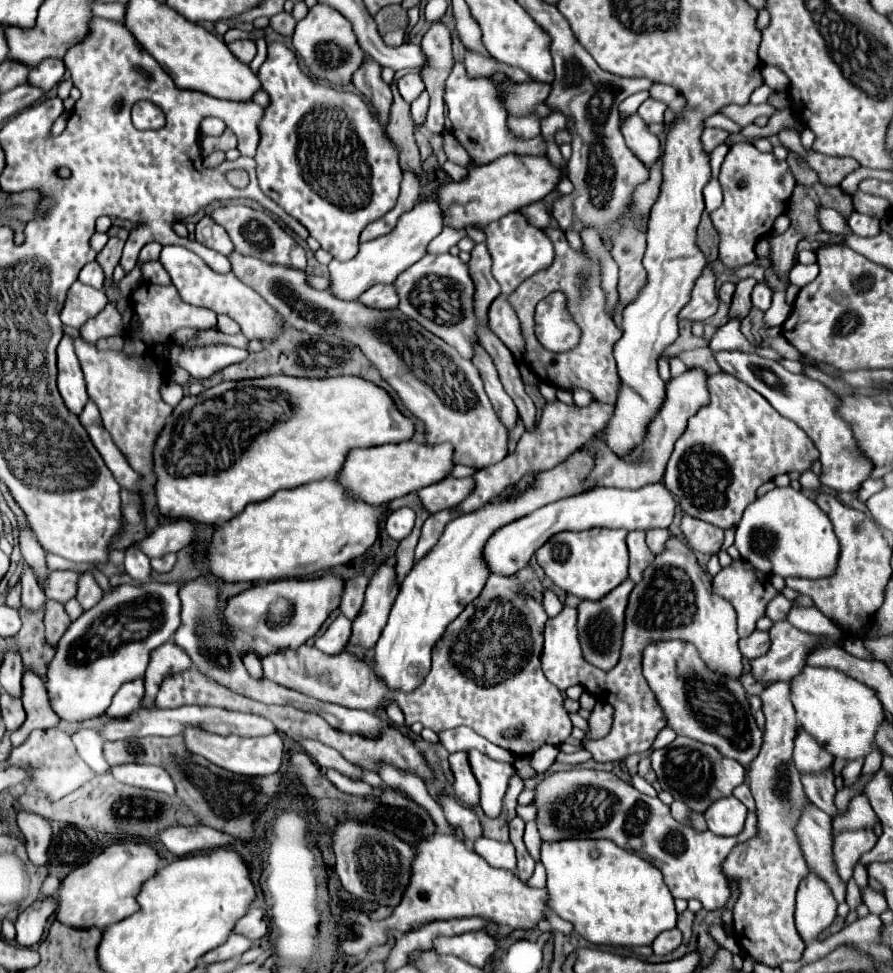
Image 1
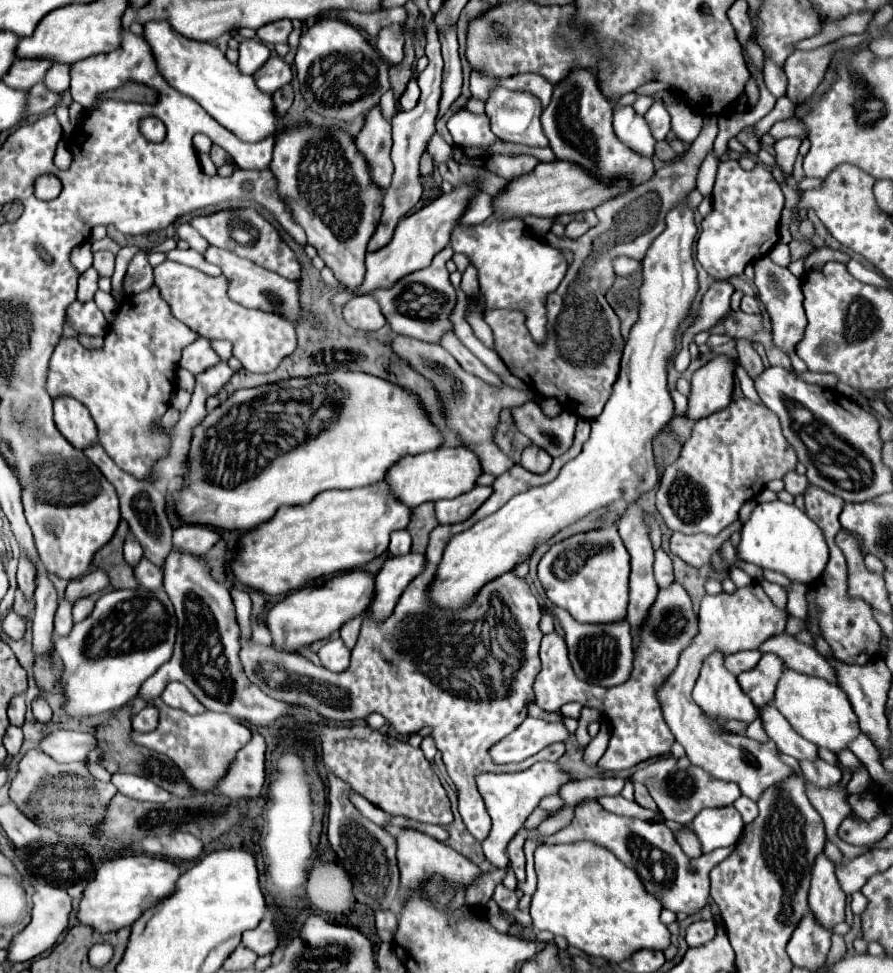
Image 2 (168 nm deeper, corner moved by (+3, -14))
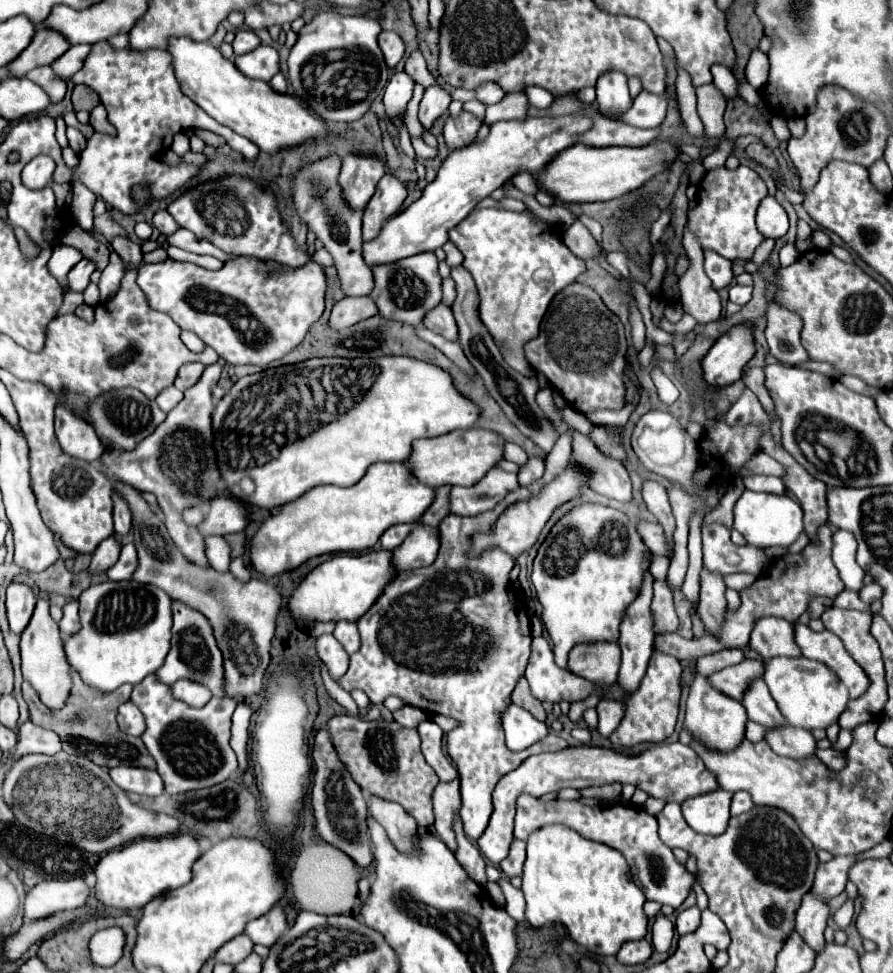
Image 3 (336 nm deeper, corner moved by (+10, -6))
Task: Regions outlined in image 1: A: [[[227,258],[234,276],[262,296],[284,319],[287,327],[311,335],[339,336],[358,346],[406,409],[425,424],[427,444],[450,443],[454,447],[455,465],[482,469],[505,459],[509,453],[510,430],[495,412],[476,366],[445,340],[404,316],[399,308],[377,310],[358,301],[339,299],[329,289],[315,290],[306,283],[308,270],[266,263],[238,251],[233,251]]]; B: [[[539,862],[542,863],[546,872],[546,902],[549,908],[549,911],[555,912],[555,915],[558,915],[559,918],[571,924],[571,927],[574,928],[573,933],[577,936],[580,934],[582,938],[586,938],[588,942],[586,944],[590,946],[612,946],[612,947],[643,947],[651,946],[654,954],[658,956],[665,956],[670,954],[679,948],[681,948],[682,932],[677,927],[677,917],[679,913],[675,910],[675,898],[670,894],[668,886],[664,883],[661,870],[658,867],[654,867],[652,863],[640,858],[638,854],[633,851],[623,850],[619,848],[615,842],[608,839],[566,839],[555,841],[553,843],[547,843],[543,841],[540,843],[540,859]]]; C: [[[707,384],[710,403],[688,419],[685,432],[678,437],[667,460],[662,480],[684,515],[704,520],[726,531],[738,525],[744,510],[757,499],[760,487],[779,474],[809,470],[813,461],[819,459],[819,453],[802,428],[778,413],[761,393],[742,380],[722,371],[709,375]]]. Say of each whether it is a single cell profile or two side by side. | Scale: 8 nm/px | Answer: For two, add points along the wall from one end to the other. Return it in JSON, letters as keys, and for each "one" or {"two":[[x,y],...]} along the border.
{"A":"one","B":{"two":[[676,927],[674,926],[671,929],[662,931],[652,941],[651,945]]},"C":"one"}

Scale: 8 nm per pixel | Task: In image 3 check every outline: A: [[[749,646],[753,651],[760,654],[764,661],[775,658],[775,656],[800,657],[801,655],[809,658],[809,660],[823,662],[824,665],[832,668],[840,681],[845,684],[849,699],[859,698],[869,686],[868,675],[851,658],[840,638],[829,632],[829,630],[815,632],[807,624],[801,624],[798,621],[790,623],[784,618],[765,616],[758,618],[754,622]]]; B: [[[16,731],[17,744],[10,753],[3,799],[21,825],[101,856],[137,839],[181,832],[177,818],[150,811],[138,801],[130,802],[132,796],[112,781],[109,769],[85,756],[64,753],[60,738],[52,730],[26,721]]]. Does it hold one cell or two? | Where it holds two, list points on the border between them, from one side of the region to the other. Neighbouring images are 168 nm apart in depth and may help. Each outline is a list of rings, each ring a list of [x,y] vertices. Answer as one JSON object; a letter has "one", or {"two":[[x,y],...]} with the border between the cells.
{"A":{"two":[[793,623],[793,639],[801,654]]},"B":{"two":[[61,751],[52,754],[27,753],[10,762]]}}

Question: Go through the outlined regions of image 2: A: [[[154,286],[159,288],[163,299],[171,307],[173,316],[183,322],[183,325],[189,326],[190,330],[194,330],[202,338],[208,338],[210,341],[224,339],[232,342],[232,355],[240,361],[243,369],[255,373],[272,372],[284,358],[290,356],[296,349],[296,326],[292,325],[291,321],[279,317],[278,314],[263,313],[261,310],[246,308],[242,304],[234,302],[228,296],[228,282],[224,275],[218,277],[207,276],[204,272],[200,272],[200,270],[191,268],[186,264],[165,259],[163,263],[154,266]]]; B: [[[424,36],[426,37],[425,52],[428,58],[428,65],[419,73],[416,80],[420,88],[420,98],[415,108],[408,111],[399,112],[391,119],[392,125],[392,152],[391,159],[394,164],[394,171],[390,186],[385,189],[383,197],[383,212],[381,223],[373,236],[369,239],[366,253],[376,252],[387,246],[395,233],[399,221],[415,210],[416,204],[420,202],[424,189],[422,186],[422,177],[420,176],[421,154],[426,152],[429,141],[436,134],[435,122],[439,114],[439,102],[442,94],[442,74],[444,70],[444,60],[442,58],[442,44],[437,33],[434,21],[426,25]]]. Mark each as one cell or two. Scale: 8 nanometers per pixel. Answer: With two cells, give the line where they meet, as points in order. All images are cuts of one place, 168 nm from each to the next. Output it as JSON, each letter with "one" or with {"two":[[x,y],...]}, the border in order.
{"A":"one","B":"one"}

